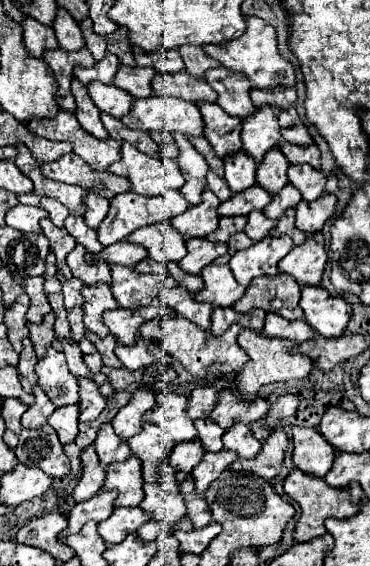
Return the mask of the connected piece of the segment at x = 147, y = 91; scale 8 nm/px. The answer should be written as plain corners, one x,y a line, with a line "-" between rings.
119,66
119,72
115,76
115,86
129,92
133,98
149,98
153,96
153,76
155,68

